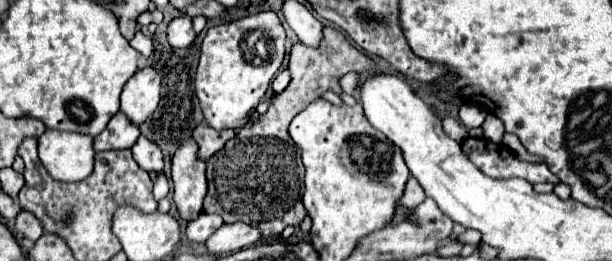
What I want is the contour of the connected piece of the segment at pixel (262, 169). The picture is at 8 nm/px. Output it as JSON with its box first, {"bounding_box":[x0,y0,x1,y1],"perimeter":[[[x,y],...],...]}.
{"bounding_box":[204,27,376,237],"perimeter":[[[324,27],[322,29],[322,41],[318,47],[308,47],[300,41],[292,45],[290,57],[288,57],[288,71],[292,73],[292,81],[288,89],[284,89],[272,103],[272,107],[260,115],[254,123],[248,123],[244,129],[236,133],[234,139],[230,139],[224,149],[214,153],[208,159],[208,197],[204,199],[204,213],[216,213],[224,219],[224,223],[236,223],[246,221],[248,225],[256,225],[262,231],[262,237],[278,237],[286,225],[298,227],[300,221],[306,215],[306,209],[302,205],[302,193],[304,193],[304,165],[300,161],[300,149],[292,143],[288,137],[288,125],[290,121],[304,111],[312,101],[320,99],[324,91],[332,89],[334,93],[342,95],[340,79],[342,75],[356,71],[356,73],[368,73],[376,71],[376,63],[362,51],[358,51],[338,29]]]}

